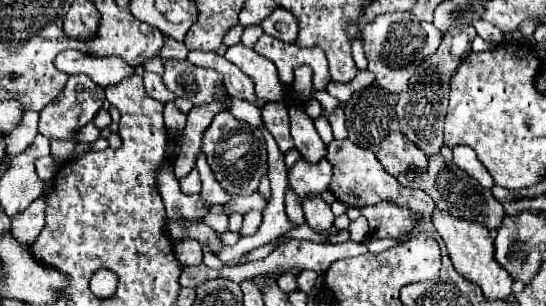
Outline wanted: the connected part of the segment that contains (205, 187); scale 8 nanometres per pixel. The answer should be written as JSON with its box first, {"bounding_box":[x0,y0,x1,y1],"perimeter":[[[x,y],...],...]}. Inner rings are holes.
{"bounding_box":[196,152,232,206],"perimeter":[[[200,152],[198,158],[196,158],[196,168],[198,168],[200,178],[202,178],[202,190],[200,190],[202,198],[204,198],[210,206],[214,206],[214,204],[228,204],[232,198],[228,196],[228,192],[224,192],[224,190],[220,188],[220,184],[216,184],[216,178],[212,176],[212,172],[210,172],[210,168],[208,168],[208,162],[206,162],[206,156],[204,156],[202,152]]]}

